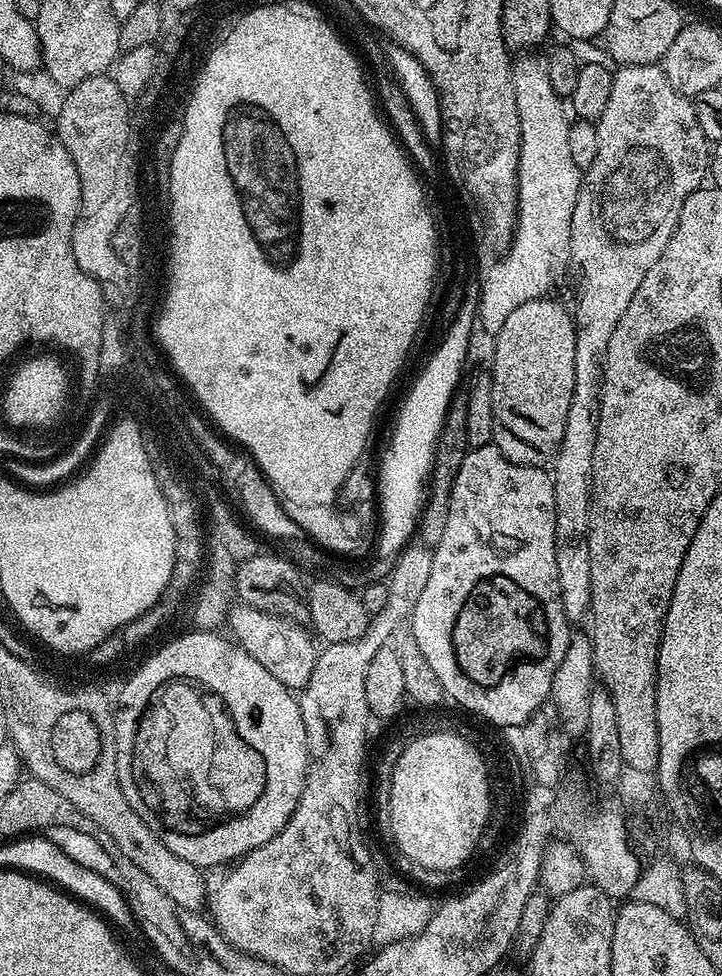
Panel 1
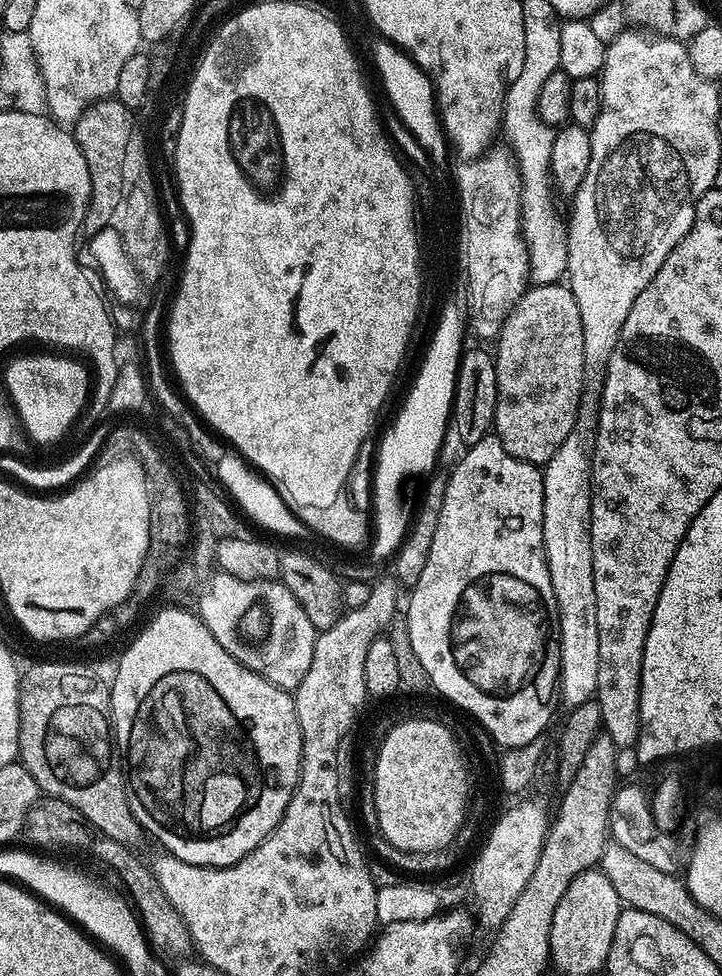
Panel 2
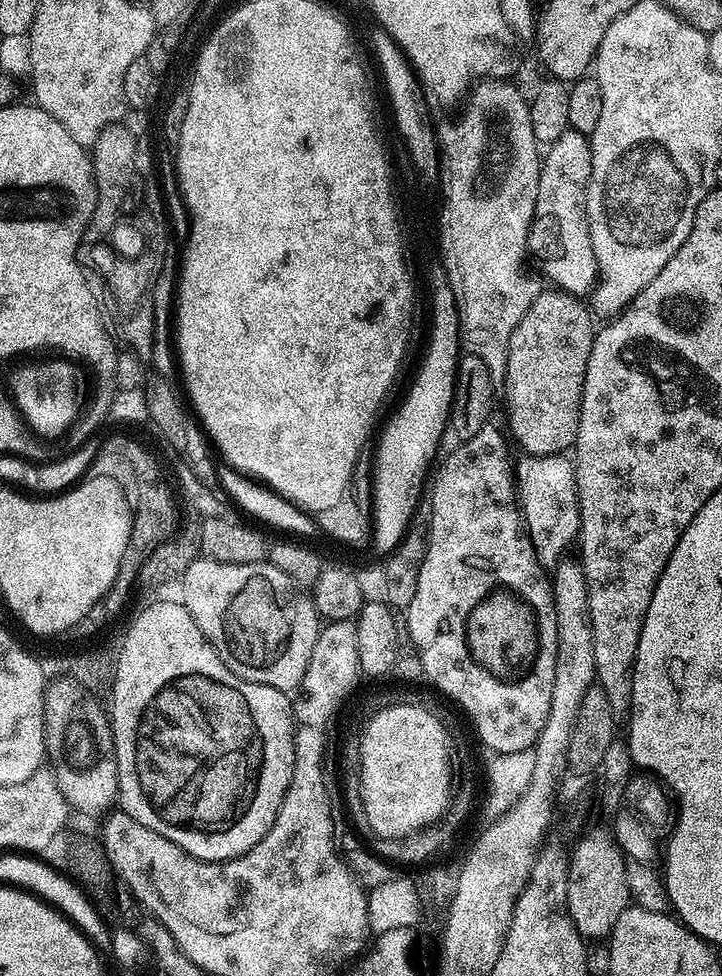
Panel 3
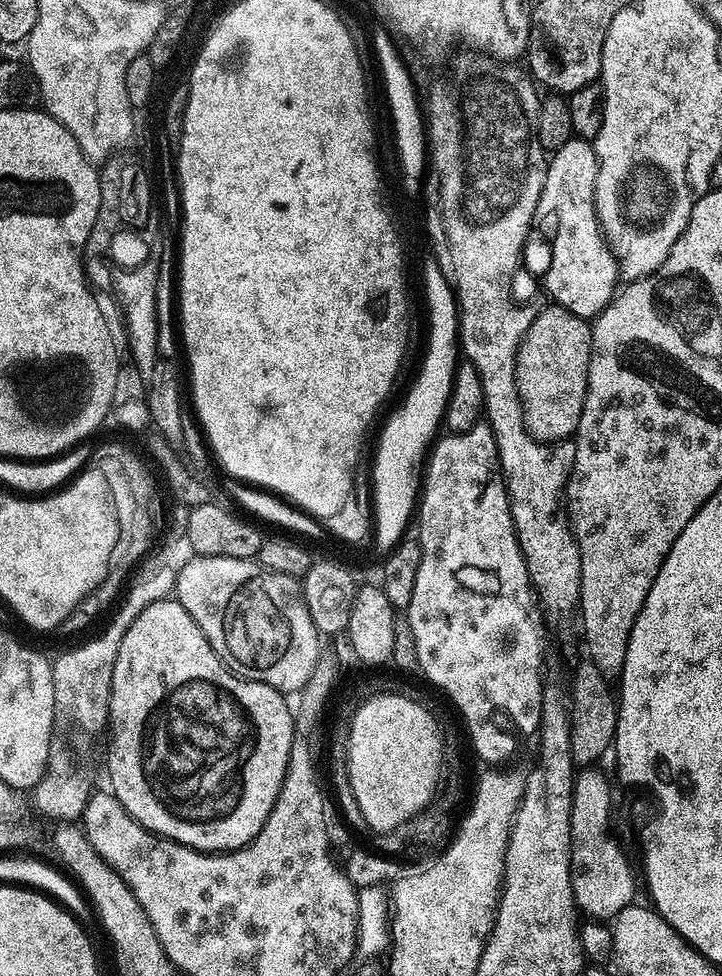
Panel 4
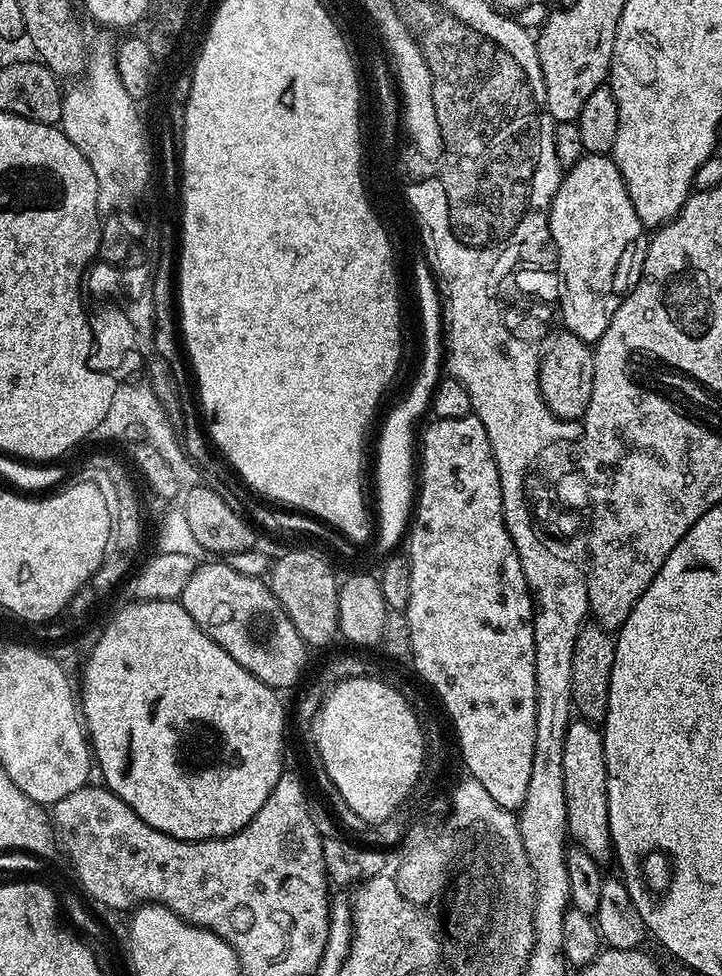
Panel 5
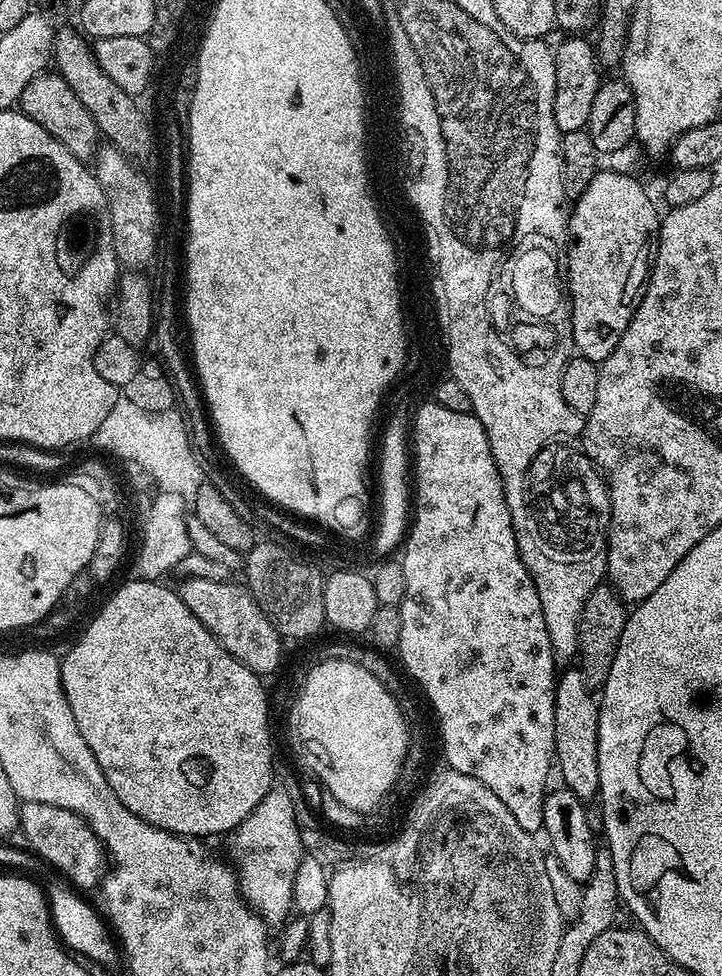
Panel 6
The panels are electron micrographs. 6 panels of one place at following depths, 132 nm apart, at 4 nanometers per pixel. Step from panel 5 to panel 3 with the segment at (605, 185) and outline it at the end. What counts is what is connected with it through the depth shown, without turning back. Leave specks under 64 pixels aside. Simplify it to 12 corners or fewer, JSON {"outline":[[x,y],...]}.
{"outline":[[568,128],[540,162],[544,272],[581,298],[598,278],[586,214],[589,137]]}

